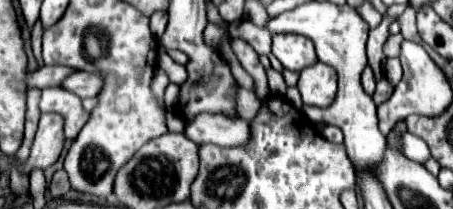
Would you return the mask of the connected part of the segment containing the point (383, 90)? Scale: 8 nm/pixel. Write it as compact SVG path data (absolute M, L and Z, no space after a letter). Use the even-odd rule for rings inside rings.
M382 78L382 80L378 80L378 84L376 84L376 92L374 92L374 102L378 102L378 106L382 104L382 102L386 102L388 98L390 98L390 94L392 94L392 84L388 82L388 78Z

